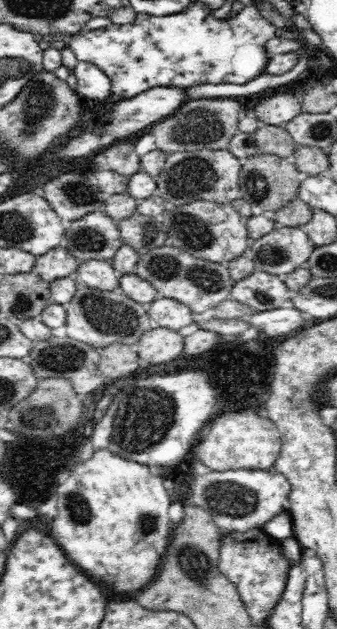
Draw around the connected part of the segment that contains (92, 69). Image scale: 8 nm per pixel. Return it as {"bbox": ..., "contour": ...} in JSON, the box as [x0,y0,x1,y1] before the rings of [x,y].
{"bbox":[74,61,110,100],"contour":[[[78,61],[74,70],[77,80],[75,92],[82,99],[104,100],[110,96],[110,79],[98,66]]]}

